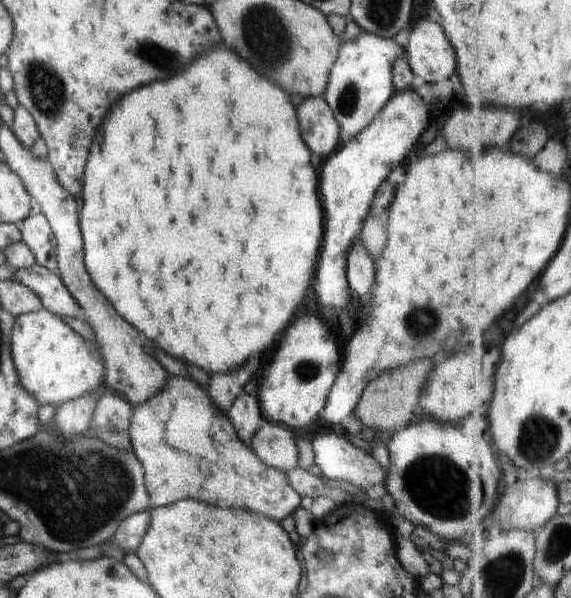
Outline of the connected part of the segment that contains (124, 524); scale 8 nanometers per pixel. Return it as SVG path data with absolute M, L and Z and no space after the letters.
M149 510L130 515L117 526L115 535L108 541L117 549L121 549L123 554L134 553L141 545L145 532L149 529L149 523L151 523Z

